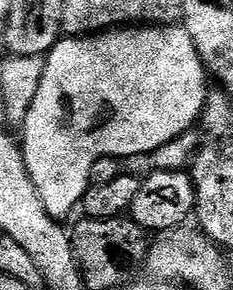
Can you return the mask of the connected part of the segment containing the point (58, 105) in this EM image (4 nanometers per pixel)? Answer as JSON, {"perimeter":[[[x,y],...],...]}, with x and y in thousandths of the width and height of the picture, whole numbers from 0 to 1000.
{"perimeter":[[[532,86],[506,100],[464,100],[352,128],[258,131],[236,166],[206,176],[193,193],[176,293],[159,293],[159,334],[142,334],[124,403],[107,403],[90,441],[99,552],[124,583],[124,610],[142,610],[142,638],[159,638],[159,666],[202,731],[232,755],[270,762],[318,714],[326,724],[352,703],[356,672],[395,634],[391,586],[425,548],[532,541],[528,534],[618,534],[631,541],[674,514],[691,514],[691,500],[755,479],[777,459],[824,448],[858,421],[871,369],[888,359],[897,324],[888,286],[897,290],[888,234],[854,203],[845,169],[828,155],[828,128],[811,128],[811,114],[777,86]]]}

